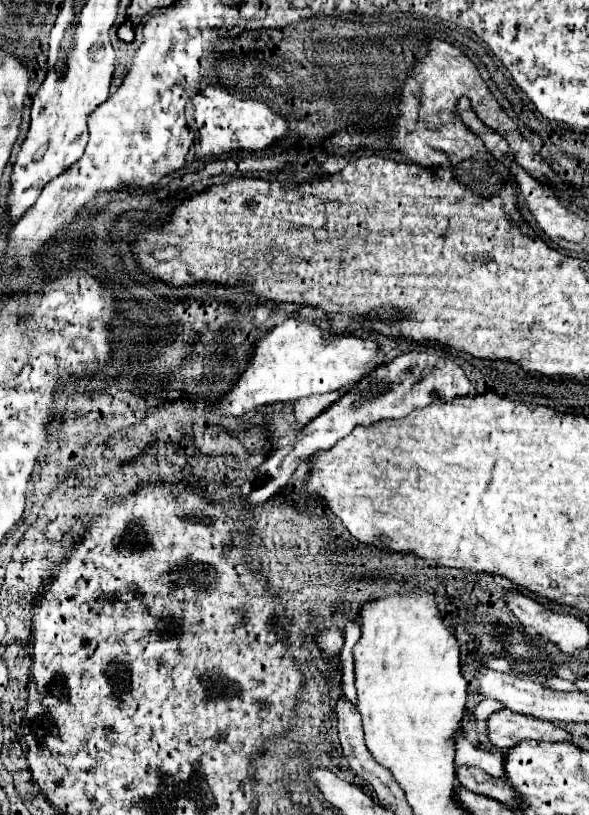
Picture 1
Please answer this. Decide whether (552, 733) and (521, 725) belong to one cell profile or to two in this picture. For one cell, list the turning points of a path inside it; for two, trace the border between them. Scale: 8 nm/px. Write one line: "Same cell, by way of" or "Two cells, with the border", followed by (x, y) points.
Same cell, by way of (538, 725)

